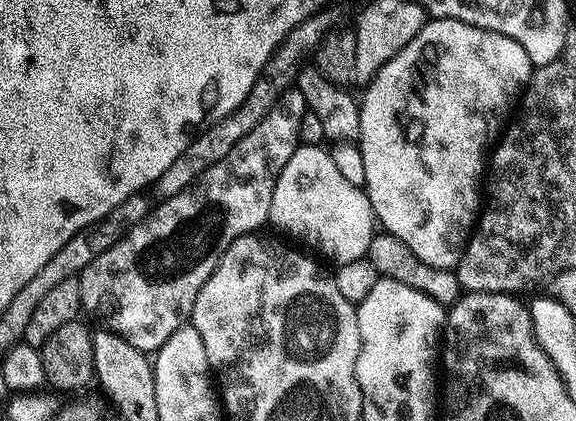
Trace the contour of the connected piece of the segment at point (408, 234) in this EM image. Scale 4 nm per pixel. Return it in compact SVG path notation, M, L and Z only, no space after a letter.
M438 17L435 20L440 25L440 29L428 29L424 25L420 35L405 48L410 67L416 69L416 133L408 133L408 141L392 141L392 181L364 181L363 188L365 190L376 189L376 202L372 204L372 212L375 213L376 220L382 226L383 232L392 233L398 239L402 239L402 243L406 243L406 247L410 247L410 251L414 251L414 255L418 255L418 259L422 259L422 263L430 263L430 267L455 270L460 256L468 245L468 238L474 232L478 214L482 209L482 182L486 177L486 158L489 156L494 142L501 136L514 106L521 100L524 90L527 89L534 66L530 63L530 55L526 55L526 51L522 51L522 47L518 47L518 43L509 41L506 35L486 33L482 27L473 25L467 25L464 29L456 29L457 23L460 22L458 19Z

